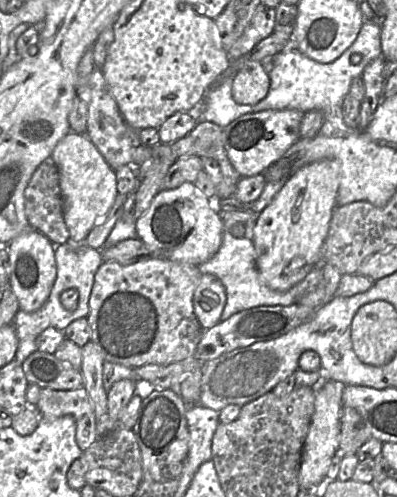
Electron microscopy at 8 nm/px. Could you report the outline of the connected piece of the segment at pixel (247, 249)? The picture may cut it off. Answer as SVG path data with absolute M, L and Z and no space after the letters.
M229 231L224 232L222 244L218 252L199 267L202 274L217 276L225 286L227 301L221 315L221 321L225 321L232 315L250 308L289 306L299 303L300 299L314 292L323 282L323 267L314 267L300 283L290 290L275 291L270 289L260 278L254 241L245 237L235 237Z

